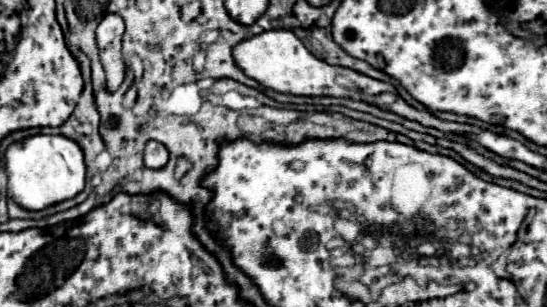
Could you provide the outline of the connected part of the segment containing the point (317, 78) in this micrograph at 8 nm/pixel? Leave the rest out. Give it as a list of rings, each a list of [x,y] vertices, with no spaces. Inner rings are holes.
[[[270,29],[270,31],[258,33],[250,39],[244,39],[242,43],[238,43],[232,49],[232,55],[234,55],[236,65],[248,77],[256,79],[258,83],[262,83],[264,87],[270,87],[274,91],[292,93],[292,95],[312,95],[312,97],[320,97],[320,95],[350,97],[350,99],[356,99],[356,101],[364,101],[364,97],[366,97],[368,103],[384,107],[384,109],[388,109],[388,111],[392,111],[400,117],[406,117],[406,119],[418,121],[426,127],[436,127],[436,129],[444,131],[444,121],[440,121],[440,119],[434,121],[434,115],[430,115],[428,111],[418,111],[418,109],[410,107],[396,93],[394,85],[372,79],[372,77],[362,75],[358,71],[350,71],[346,67],[328,65],[322,59],[316,59],[290,29]]]

